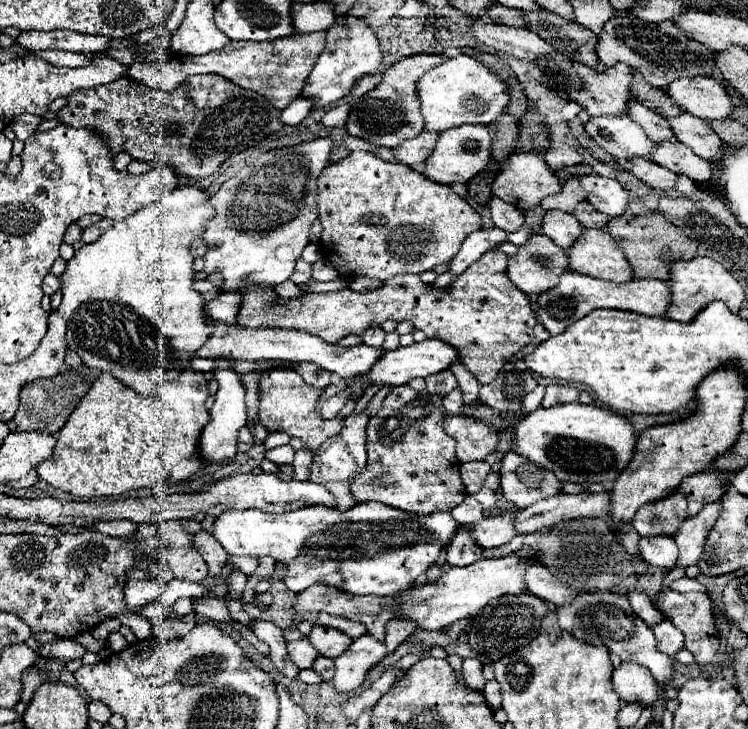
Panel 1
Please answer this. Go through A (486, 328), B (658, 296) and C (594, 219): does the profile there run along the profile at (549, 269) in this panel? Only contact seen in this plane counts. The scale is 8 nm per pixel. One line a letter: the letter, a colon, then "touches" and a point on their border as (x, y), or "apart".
A: touches (512, 281)
B: touches (557, 284)
C: apart

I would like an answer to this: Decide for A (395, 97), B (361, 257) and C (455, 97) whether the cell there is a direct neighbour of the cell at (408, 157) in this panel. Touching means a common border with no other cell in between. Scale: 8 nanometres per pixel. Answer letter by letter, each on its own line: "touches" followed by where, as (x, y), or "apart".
A: touches (408, 138)
B: touches (407, 164)
C: touches (432, 130)

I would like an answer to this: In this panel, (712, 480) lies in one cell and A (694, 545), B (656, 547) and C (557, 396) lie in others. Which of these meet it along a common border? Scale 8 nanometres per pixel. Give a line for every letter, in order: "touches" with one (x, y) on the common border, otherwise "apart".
A: touches (703, 506)
B: apart
C: apart

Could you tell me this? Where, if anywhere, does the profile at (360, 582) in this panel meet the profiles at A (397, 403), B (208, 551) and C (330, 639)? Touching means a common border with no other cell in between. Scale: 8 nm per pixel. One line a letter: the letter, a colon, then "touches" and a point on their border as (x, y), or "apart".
A: touches (402, 510)
B: touches (220, 544)
C: apart

